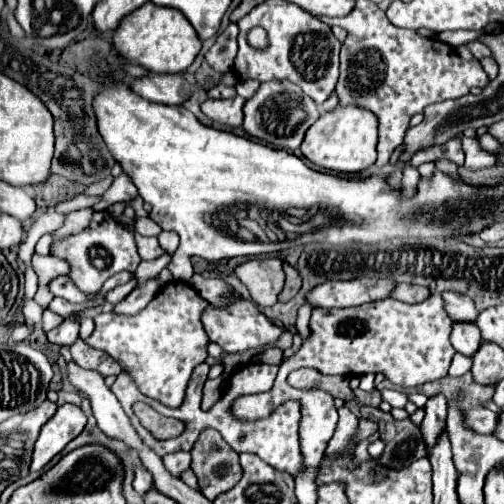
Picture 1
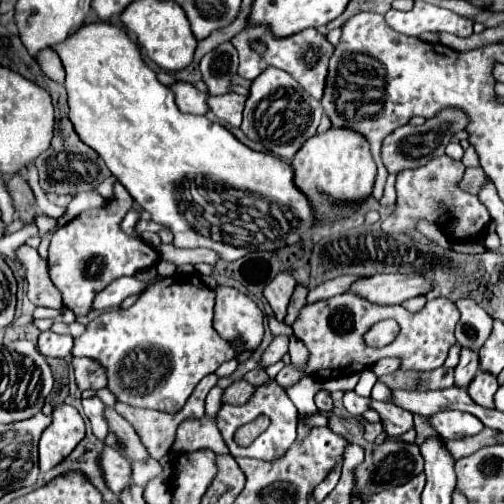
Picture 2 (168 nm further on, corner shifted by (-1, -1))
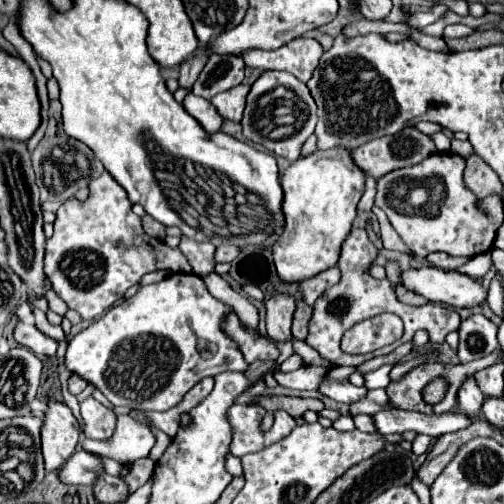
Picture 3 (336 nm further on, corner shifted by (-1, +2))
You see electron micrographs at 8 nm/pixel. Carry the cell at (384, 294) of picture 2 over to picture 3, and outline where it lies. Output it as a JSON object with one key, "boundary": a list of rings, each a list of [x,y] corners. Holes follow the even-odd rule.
{"boundary":[[[436,266],[410,268],[402,272],[400,286],[430,302],[444,302],[454,308],[472,308],[486,300],[486,290],[478,282],[464,274],[446,272]]]}

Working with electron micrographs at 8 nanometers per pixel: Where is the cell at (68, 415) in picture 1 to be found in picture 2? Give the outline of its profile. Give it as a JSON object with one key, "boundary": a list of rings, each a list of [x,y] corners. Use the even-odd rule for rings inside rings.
{"boundary":[[[56,405],[52,423],[40,437],[40,471],[54,469],[84,439],[84,421],[72,405]]]}

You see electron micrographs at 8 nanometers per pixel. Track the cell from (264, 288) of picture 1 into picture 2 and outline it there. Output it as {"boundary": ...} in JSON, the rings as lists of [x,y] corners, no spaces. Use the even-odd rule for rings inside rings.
{"boundary":[[[284,271],[284,273],[278,273],[264,289],[264,297],[270,303],[278,321],[284,321],[284,317],[286,317],[286,307],[288,307],[294,287],[296,287],[294,277]]]}

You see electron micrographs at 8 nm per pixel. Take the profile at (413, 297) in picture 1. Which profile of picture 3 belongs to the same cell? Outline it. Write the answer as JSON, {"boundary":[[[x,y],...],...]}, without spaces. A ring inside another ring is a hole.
{"boundary":[[[396,286],[396,294],[398,294],[398,300],[404,302],[404,304],[410,304],[410,306],[422,306],[424,302],[428,302],[424,296],[416,294],[416,292],[410,292],[402,286]]]}

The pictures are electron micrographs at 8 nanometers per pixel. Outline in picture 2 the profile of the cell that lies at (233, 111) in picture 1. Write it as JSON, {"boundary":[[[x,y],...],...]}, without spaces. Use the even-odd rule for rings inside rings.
{"boundary":[[[226,93],[220,97],[208,97],[208,105],[212,109],[212,113],[224,121],[230,123],[232,127],[240,127],[242,123],[242,111],[244,111],[244,95],[236,95],[236,93]]]}

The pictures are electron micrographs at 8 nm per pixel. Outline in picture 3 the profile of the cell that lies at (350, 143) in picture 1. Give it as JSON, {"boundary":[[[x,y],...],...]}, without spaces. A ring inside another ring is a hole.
{"boundary":[[[348,148],[316,150],[298,158],[282,176],[286,226],[272,246],[274,266],[284,282],[302,282],[336,266],[340,246],[356,218],[356,206],[364,194],[366,174],[356,166]]]}

